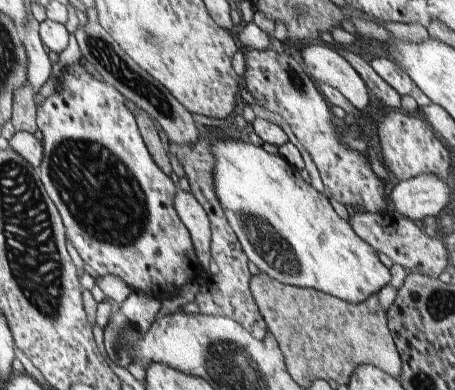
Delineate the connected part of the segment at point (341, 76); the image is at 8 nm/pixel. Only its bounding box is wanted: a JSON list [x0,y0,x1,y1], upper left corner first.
[301,43,368,112]

